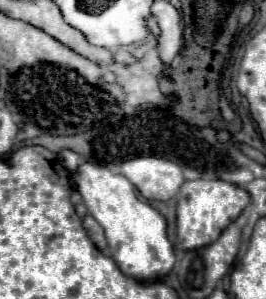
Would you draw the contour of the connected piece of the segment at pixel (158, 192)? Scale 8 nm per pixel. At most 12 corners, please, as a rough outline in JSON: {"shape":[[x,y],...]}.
{"shape":[[159,157],[129,159],[125,175],[149,201],[183,185],[181,167]]}

